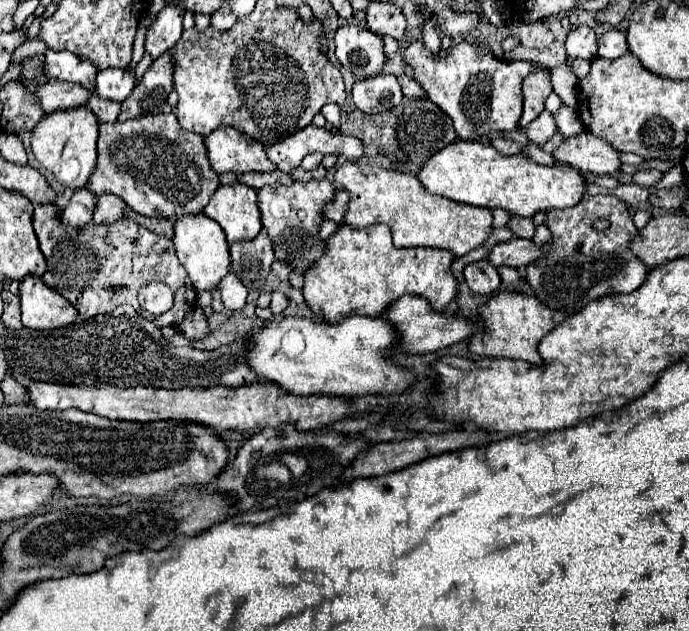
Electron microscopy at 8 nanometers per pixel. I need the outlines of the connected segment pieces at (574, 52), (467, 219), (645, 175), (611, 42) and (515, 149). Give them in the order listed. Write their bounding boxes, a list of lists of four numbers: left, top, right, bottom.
[[567,28,597,60],[335,162,493,258],[633,170,661,188],[599,30,627,60],[491,138,519,156]]

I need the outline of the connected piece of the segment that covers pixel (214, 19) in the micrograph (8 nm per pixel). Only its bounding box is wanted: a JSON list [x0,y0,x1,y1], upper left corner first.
[211,8,237,32]

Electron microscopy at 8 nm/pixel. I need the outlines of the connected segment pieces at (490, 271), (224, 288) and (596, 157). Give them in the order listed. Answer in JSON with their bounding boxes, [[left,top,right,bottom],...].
[[463,260,501,294],[219,272,249,310],[553,130,621,174]]

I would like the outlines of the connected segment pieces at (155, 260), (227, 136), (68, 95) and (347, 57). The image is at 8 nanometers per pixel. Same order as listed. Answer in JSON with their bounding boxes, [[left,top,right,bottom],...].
[[33,204,197,328],[205,126,277,174],[25,82,93,114],[335,24,387,80]]

